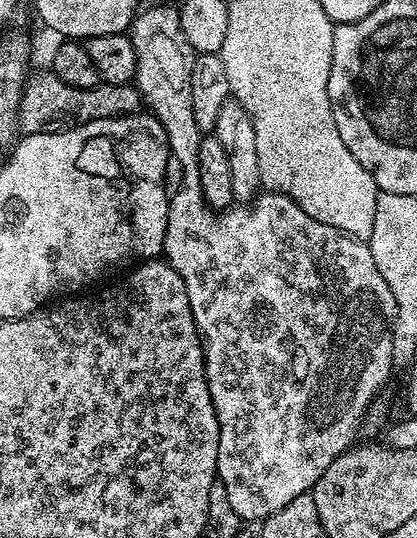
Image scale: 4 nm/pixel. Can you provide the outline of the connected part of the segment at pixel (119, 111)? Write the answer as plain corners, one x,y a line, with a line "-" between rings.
51,70
38,76
30,75
21,89
21,115
19,128
22,133
62,132
77,124
86,124
99,118
131,116
142,107
141,91
133,84
97,84
87,90
67,86

